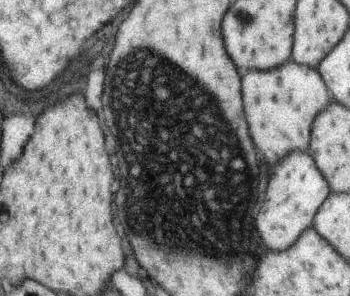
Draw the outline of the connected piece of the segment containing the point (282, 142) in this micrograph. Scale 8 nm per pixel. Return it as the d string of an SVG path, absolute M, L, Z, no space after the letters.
M292 60L270 74L262 71L244 76L244 110L248 110L248 126L252 126L252 140L268 164L279 164L286 154L295 151L308 154L312 123L331 102L330 91L317 69Z

